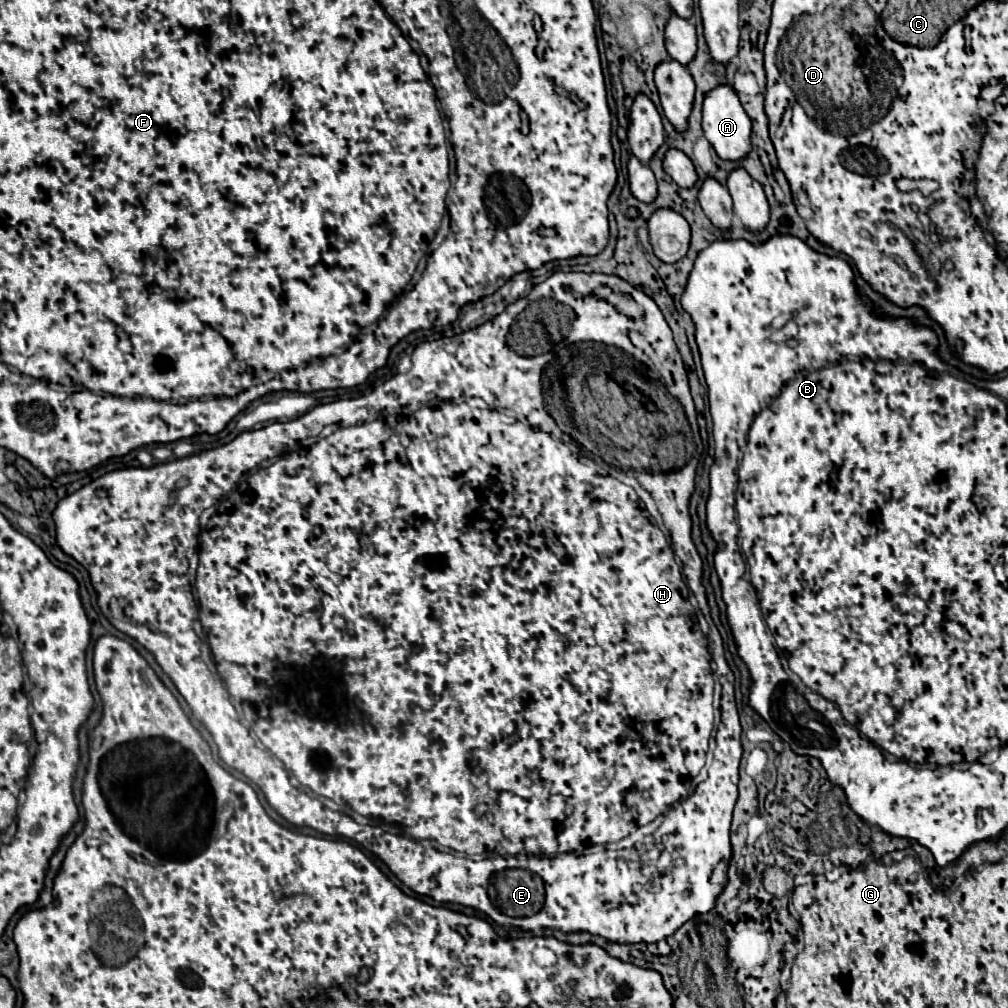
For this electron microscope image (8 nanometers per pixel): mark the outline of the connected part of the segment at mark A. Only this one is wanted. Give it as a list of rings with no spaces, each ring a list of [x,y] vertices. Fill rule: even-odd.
[[[719,84],[719,88],[713,88],[703,98],[703,132],[711,142],[711,146],[715,148],[715,152],[719,154],[719,158],[723,160],[741,160],[751,150],[751,142],[749,142],[751,120],[731,86]]]

